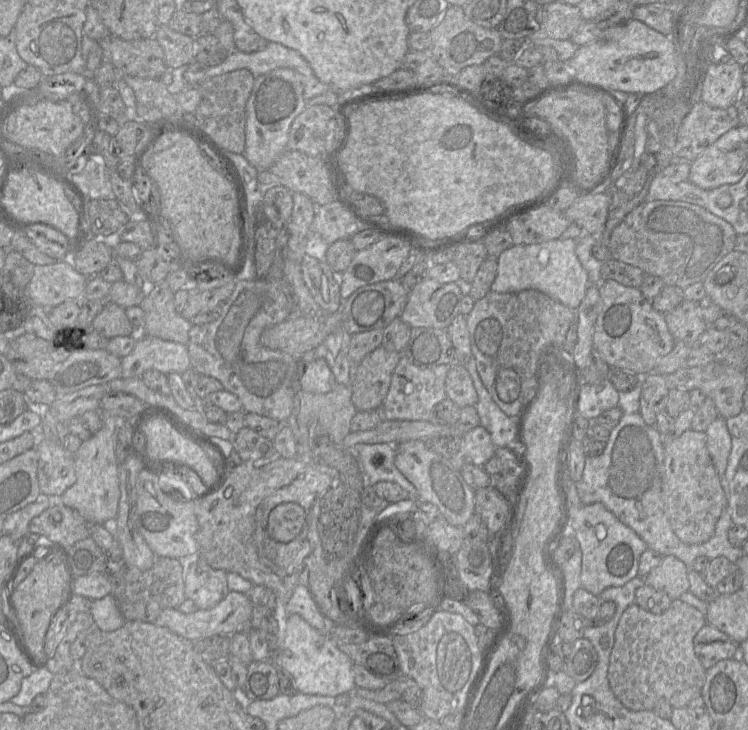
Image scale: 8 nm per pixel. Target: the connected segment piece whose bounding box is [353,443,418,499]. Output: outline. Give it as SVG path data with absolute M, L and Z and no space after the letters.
M389 443L356 444L361 460L358 461L361 472L365 473L365 486L381 481L395 482L409 493L409 499L418 499L415 486L395 465L396 445Z

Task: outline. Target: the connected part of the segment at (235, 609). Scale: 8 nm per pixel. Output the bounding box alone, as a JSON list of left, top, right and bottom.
[154,591,254,641]

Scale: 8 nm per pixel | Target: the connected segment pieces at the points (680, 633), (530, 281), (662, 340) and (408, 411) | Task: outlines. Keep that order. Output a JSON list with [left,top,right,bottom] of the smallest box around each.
[[608,599,707,711],[491,239,590,310],[593,280,676,376],[381,355,450,421]]

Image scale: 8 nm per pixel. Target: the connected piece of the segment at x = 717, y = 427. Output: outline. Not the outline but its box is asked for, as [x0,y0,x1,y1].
[706,417,732,479]

